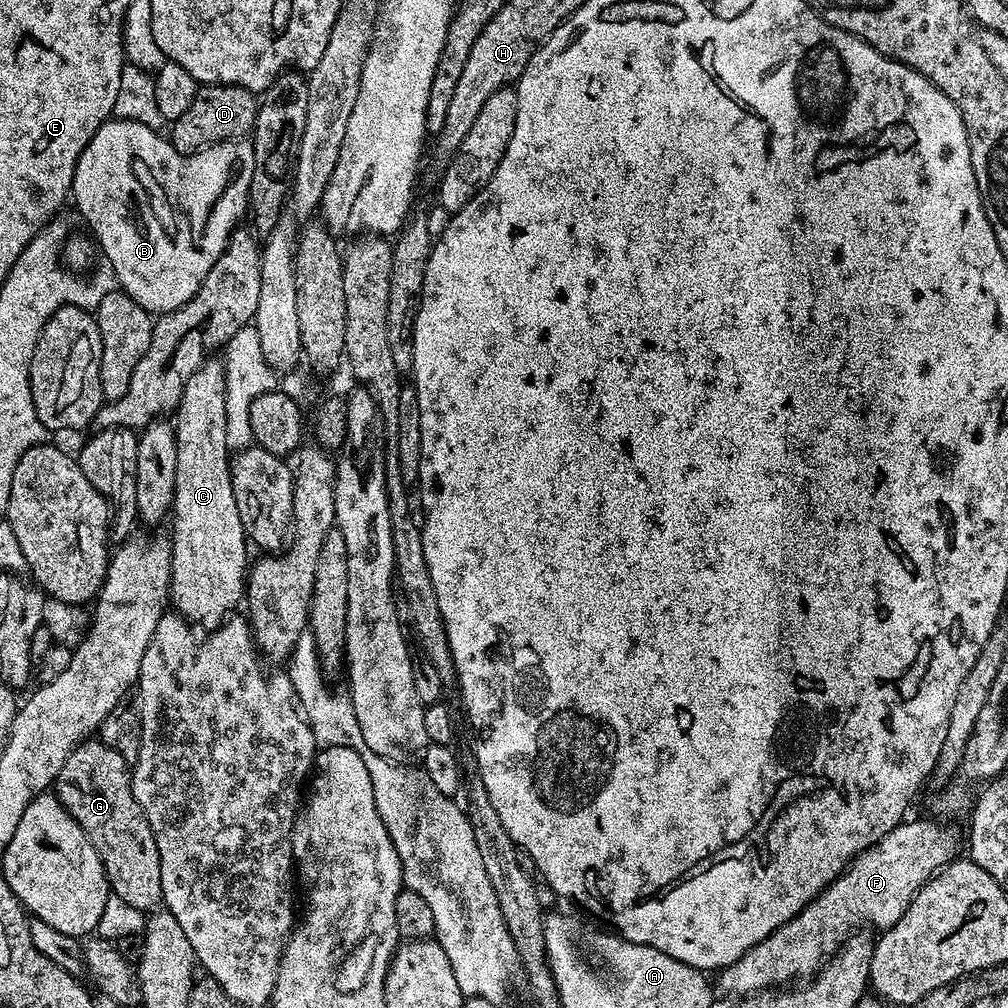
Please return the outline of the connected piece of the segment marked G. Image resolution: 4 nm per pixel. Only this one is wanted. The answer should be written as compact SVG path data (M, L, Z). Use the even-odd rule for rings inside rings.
M98 738L86 739L72 751L70 758L66 758L66 766L62 766L54 785L54 794L96 848L104 872L108 875L111 895L123 898L129 906L134 906L134 910L145 914L159 909L164 899L162 862L158 858L158 846L150 830L150 822L132 793L129 761L124 760L118 750L110 750L110 746L106 746Z

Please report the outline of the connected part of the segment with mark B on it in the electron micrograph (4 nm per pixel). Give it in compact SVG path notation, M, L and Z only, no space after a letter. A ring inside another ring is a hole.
M110 118L97 130L94 138L90 138L90 142L84 147L84 153L78 158L70 196L73 201L76 199L76 208L80 211L81 218L88 223L89 230L87 229L87 231L94 237L99 251L100 248L104 251L104 256L108 259L105 260L107 267L111 268L112 273L116 275L117 285L126 295L134 298L134 302L138 302L138 306L142 306L147 312L163 314L178 310L186 302L190 302L190 298L194 298L198 286L202 286L206 274L210 274L214 262L218 262L218 258L226 250L232 231L243 221L240 220L243 216L245 219L246 213L249 211L248 187L250 186L250 178L254 178L254 150L251 139L227 140L221 144L204 148L200 152L195 152L193 156L184 156L173 146L171 139L164 137L163 140L157 129L140 124L137 120Z

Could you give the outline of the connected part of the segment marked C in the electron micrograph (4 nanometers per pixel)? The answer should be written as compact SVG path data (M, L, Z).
M213 358L205 359L204 363L198 366L198 370L194 370L194 374L190 374L190 382L184 384L180 406L174 413L178 458L176 459L176 485L174 486L174 498L172 499L172 511L170 513L171 520L173 519L172 532L170 531L170 539L172 541L172 586L170 589L170 604L185 620L189 622L201 620L206 626L205 629L208 630L220 627L225 617L233 611L231 608L234 607L239 600L241 603L242 597L246 592L246 569L250 564L250 559L248 560L250 541L248 537L244 535L242 518L238 518L238 506L234 502L232 462L230 459L230 449L226 442L226 378L224 377L224 365L219 359L212 359Z

